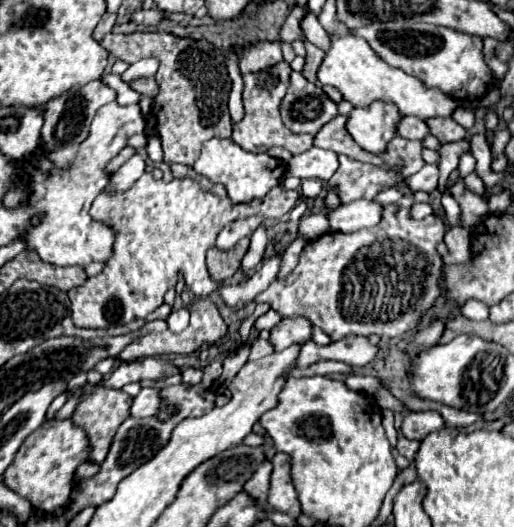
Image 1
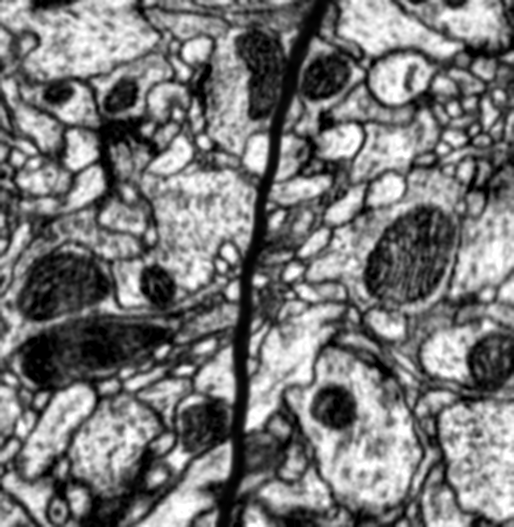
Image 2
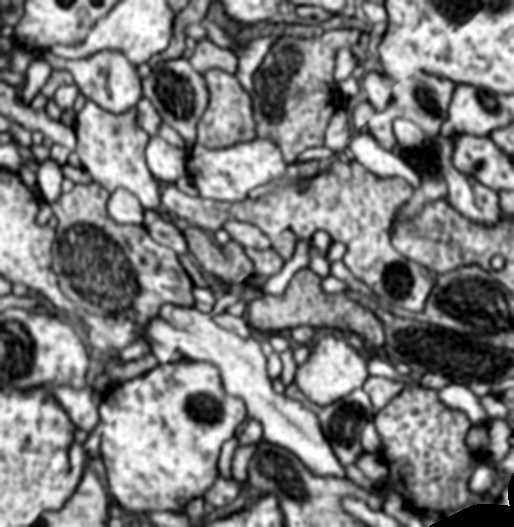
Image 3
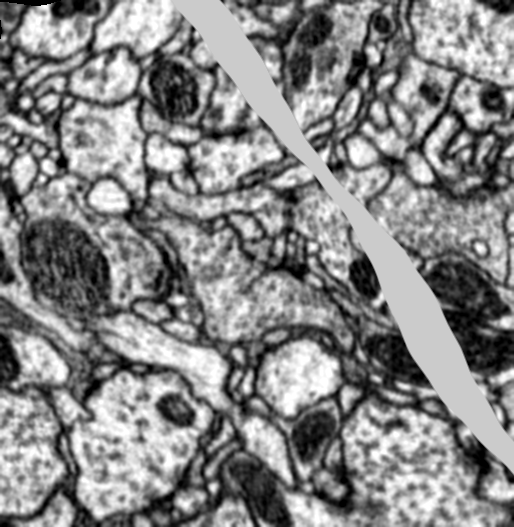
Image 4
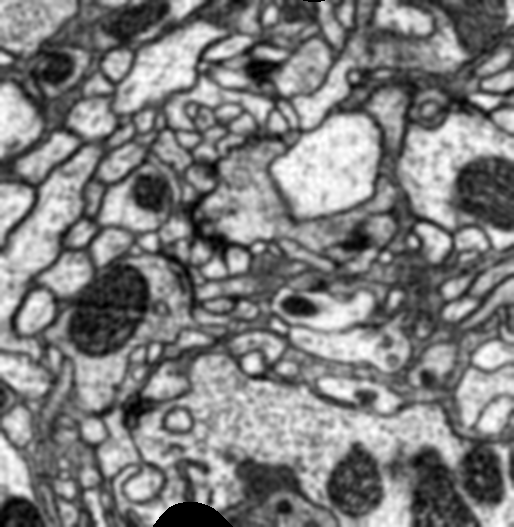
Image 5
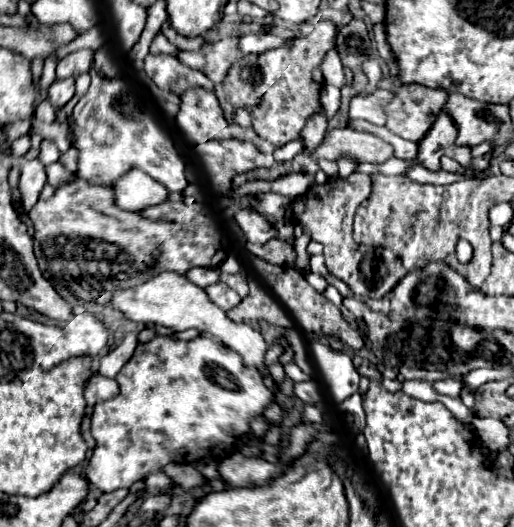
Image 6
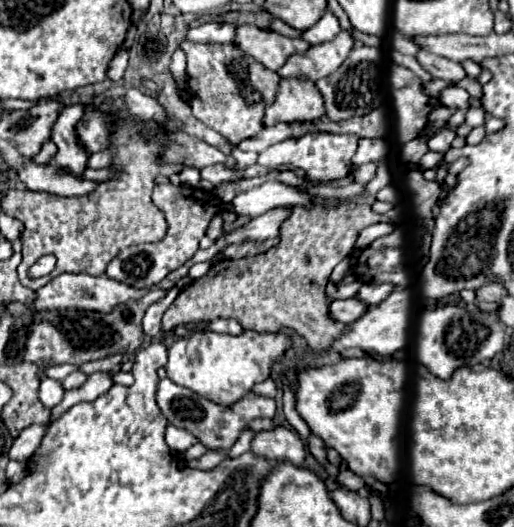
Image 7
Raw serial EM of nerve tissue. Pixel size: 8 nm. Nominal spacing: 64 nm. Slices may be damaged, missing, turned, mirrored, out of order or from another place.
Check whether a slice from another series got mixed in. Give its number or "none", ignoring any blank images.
5

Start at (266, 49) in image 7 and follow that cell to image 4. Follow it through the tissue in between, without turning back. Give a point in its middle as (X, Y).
(279, 14)

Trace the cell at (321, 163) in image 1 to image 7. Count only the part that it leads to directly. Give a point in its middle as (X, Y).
(369, 151)

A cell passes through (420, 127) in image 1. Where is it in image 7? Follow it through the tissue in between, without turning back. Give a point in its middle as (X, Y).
(454, 98)

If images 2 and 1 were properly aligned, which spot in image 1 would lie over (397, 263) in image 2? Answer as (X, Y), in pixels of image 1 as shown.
(371, 288)

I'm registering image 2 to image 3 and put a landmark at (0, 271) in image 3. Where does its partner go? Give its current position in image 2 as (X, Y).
(506, 276)

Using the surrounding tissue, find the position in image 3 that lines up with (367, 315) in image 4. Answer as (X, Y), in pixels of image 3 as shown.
(400, 313)

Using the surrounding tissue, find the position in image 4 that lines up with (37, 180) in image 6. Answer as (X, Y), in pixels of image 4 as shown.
(30, 168)

